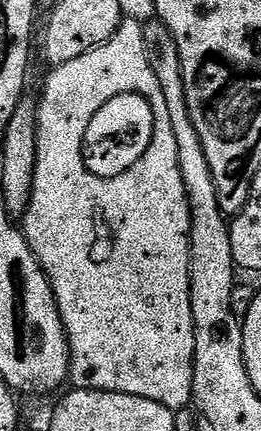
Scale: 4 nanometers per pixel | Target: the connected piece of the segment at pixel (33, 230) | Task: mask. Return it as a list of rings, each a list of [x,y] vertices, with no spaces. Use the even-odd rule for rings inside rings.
[[[125,19],[120,29],[106,43],[94,47],[94,51],[86,51],[86,55],[78,55],[78,59],[70,59],[70,63],[62,63],[51,70],[52,74],[44,81],[44,94],[38,97],[36,106],[36,126],[38,127],[38,159],[34,171],[34,191],[28,204],[28,210],[22,215],[22,232],[38,263],[44,268],[50,287],[54,291],[56,306],[64,324],[70,347],[70,367],[68,375],[71,384],[77,389],[97,389],[107,393],[125,393],[142,399],[150,399],[154,403],[162,403],[162,407],[173,411],[188,409],[192,403],[192,368],[196,354],[194,339],[194,315],[190,311],[190,227],[192,212],[188,202],[186,183],[182,183],[182,167],[178,167],[178,142],[174,136],[174,127],[170,123],[170,110],[166,108],[166,95],[162,95],[162,87],[154,75],[154,67],[150,67],[150,59],[146,55],[146,35],[141,22]],[[137,93],[149,101],[153,109],[153,141],[146,153],[128,171],[117,178],[104,179],[92,175],[83,162],[83,140],[90,121],[96,112],[101,111],[110,99],[115,96]]]

